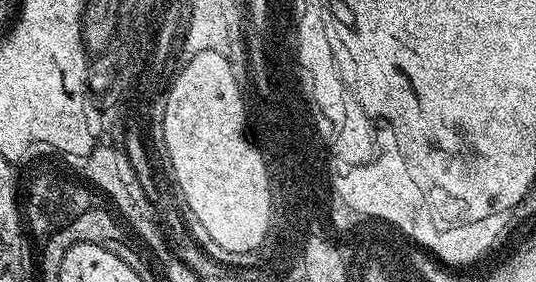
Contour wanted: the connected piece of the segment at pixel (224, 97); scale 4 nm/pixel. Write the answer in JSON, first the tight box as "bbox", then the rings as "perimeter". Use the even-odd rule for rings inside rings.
{"bbox":[163,51,270,252],"perimeter":[[[202,51],[193,56],[191,62],[179,72],[171,86],[170,94],[166,95],[163,132],[164,143],[167,145],[168,156],[171,157],[175,180],[178,182],[181,201],[184,203],[185,209],[191,210],[196,216],[196,220],[200,220],[200,224],[204,224],[208,237],[216,240],[216,244],[221,244],[228,250],[247,250],[250,252],[250,246],[260,248],[258,242],[262,242],[262,234],[266,234],[266,210],[270,210],[270,202],[266,202],[266,174],[262,174],[262,162],[258,162],[258,154],[254,154],[254,150],[250,150],[250,146],[246,146],[246,142],[242,142],[242,108],[237,106],[239,97],[240,91],[236,86],[235,77],[232,76],[232,68],[228,61],[224,60],[224,57],[217,52]]]}

